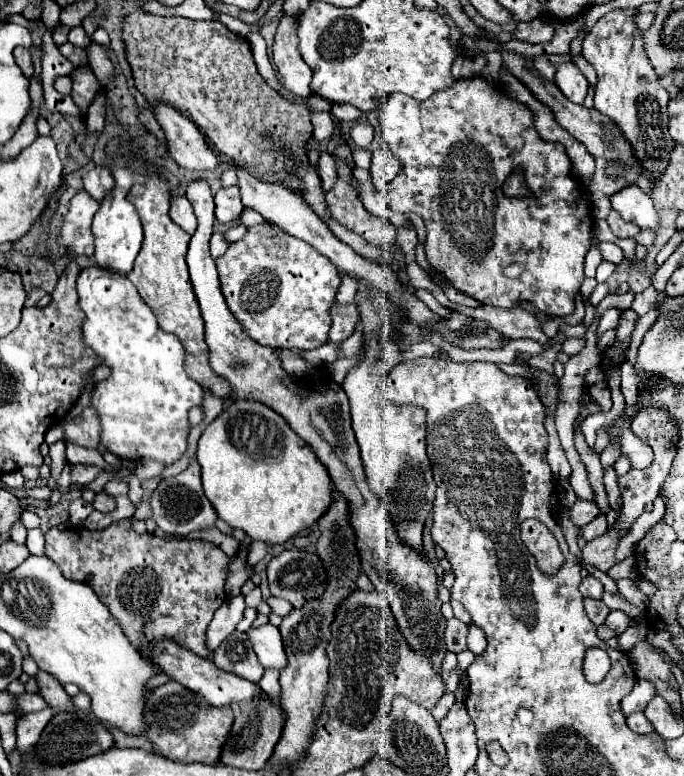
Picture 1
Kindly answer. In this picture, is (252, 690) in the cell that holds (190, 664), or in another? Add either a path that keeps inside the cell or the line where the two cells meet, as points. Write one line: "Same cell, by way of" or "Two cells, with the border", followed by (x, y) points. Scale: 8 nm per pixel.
Same cell, by way of (195, 676), (222, 696)

